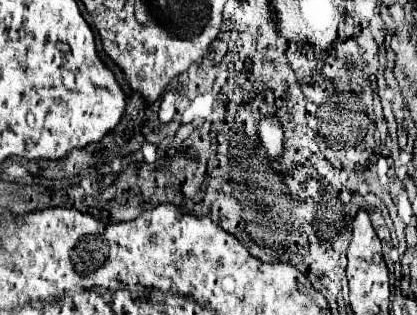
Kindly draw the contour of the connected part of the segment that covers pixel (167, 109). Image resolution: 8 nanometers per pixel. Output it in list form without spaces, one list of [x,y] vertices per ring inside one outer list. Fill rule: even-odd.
[[[166,92],[161,100],[159,109],[159,121],[161,124],[169,123],[175,114],[175,95],[173,92]]]

